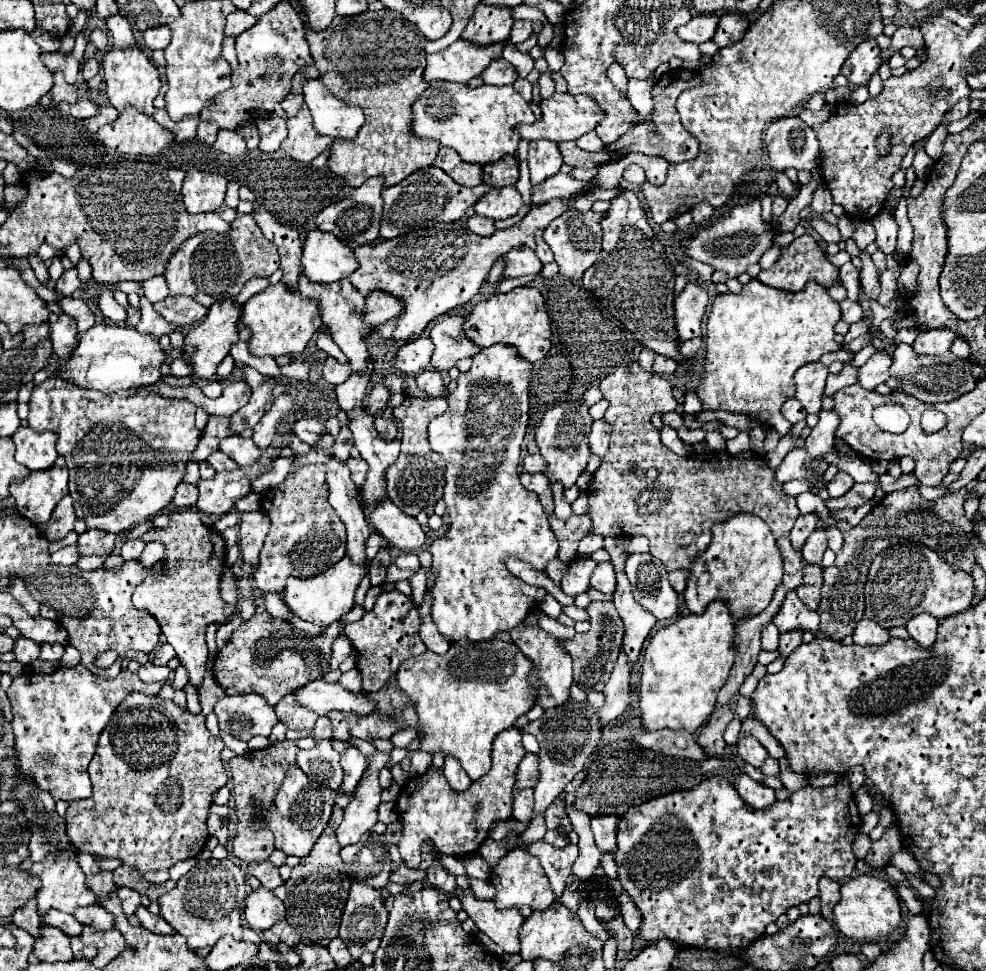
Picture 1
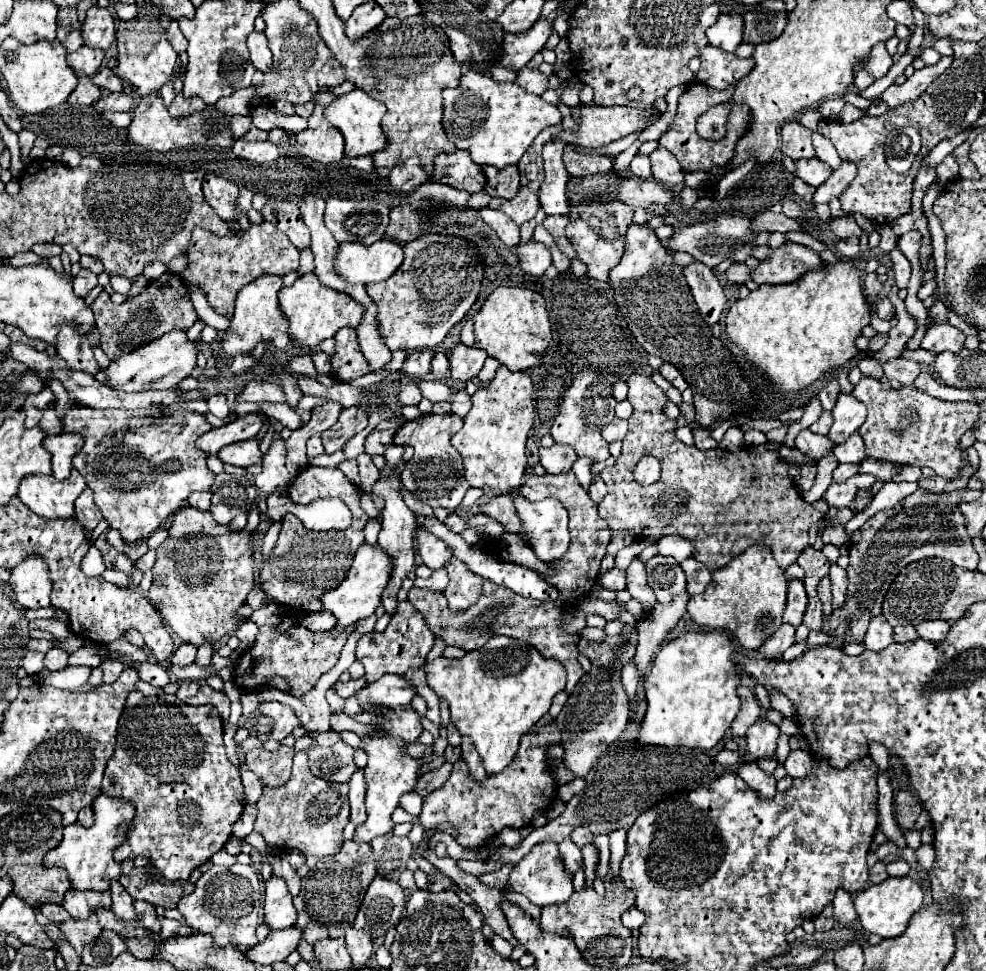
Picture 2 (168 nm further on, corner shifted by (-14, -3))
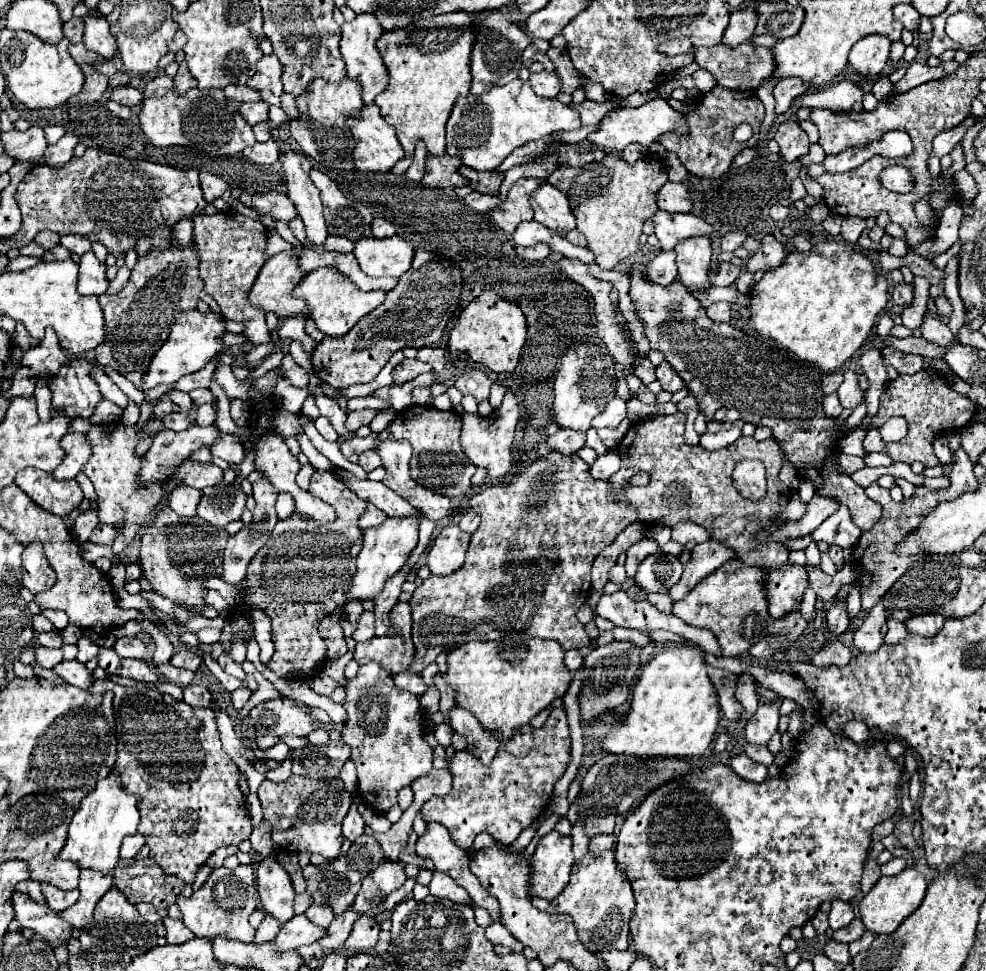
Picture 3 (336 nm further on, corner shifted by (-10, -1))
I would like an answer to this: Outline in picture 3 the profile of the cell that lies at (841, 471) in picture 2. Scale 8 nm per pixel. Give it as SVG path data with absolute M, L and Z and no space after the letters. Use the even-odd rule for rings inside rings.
M867 454L863 460L867 466L891 466L893 464L893 460L887 454Z

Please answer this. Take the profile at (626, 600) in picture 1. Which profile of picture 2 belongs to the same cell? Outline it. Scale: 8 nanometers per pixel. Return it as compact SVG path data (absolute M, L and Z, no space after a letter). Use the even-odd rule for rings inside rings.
M635 558L635 560L629 564L629 568L627 568L627 590L631 592L633 598L637 598L637 600L643 604L645 612L649 612L649 610L657 604L655 594L651 592L649 584L647 584L645 562L641 562L641 560L637 560L637 558Z

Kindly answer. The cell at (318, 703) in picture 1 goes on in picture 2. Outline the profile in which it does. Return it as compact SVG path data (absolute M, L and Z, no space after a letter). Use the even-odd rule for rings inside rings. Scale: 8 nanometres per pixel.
M385 674L377 682L367 684L363 690L357 692L357 700L367 712L371 712L373 706L377 704L389 708L407 706L413 696L415 696L415 686L403 676L395 674Z

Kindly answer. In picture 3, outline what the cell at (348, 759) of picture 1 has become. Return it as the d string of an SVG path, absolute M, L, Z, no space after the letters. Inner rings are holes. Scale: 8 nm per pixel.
M353 802L349 814L343 820L343 834L351 842L355 842L355 838L359 838L363 834L363 830L365 830L365 820L363 820L361 812L357 810L357 802Z

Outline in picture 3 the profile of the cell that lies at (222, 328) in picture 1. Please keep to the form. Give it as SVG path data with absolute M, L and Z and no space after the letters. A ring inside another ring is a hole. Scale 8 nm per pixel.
M275 254L259 270L247 300L263 312L275 312L281 320L297 316L305 312L303 300L291 296L291 286L297 286L299 278L303 278L303 272L297 268L297 256Z

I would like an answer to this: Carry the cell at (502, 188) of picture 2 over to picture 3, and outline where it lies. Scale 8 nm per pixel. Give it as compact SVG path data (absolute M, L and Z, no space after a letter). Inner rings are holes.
M463 166L461 168L461 174L467 176L469 180L469 186L481 194L491 194L491 196L497 196L499 194L499 186L505 178L503 172L479 172L479 170L473 170L469 166Z

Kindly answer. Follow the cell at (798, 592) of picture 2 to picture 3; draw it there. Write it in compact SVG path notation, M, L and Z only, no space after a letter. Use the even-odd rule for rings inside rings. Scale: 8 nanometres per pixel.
M785 564L785 570L767 570L767 600L771 618L797 612L803 592L809 586L807 572L799 564Z

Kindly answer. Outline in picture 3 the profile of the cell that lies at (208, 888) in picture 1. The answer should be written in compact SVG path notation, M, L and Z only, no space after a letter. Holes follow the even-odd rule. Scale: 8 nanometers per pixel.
M239 864L237 868L229 870L225 866L213 868L205 884L193 892L193 896L177 898L177 906L183 912L183 922L197 938L213 940L215 936L235 938L245 944L253 942L255 930L249 924L249 916L257 910L257 888L255 888L255 874L251 866Z

